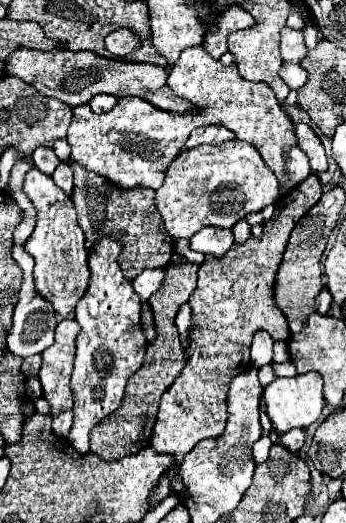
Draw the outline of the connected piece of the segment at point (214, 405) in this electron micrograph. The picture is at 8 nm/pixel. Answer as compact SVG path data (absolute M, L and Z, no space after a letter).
M310 175L294 193L280 197L276 203L276 213L264 223L264 233L260 239L250 237L246 243L234 243L222 257L206 255L198 271L198 287L190 297L190 307L194 313L194 329L190 347L186 349L188 361L174 381L174 385L162 395L160 411L152 435L152 447L158 453L170 453L176 457L176 467L164 473L154 493L150 495L150 505L156 505L172 493L170 477L178 473L180 459L190 453L190 449L208 437L222 435L226 427L226 395L230 381L250 369L250 345L254 333L268 331L274 341L286 341L290 337L286 319L282 311L274 305L274 277L282 261L288 237L294 225L314 207L322 197L322 185L318 177Z

